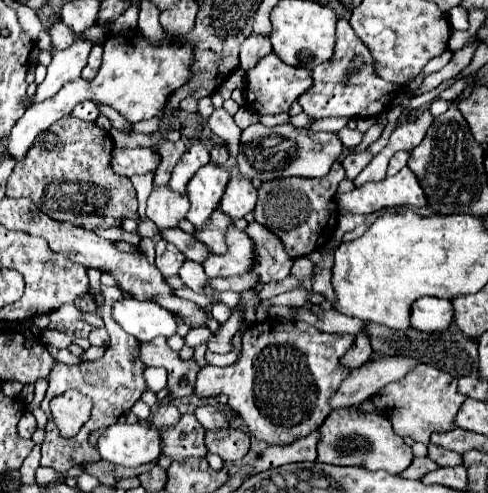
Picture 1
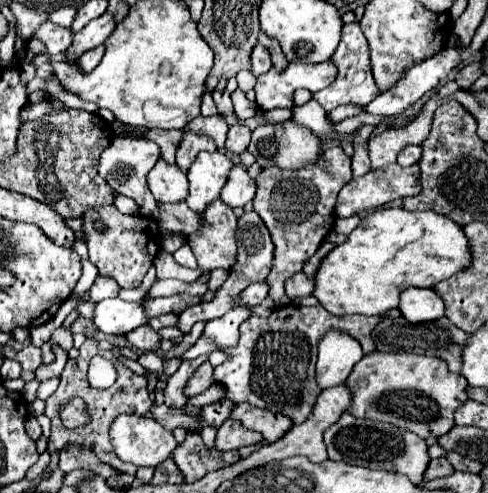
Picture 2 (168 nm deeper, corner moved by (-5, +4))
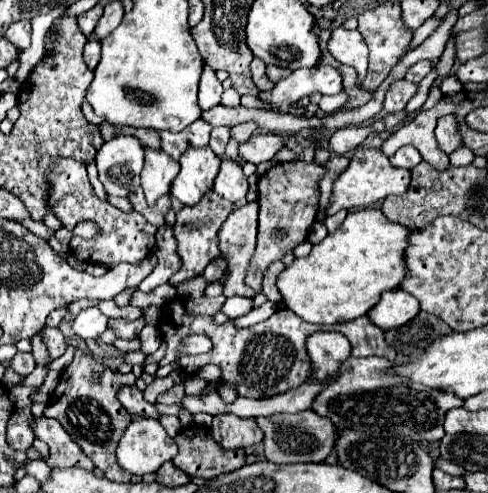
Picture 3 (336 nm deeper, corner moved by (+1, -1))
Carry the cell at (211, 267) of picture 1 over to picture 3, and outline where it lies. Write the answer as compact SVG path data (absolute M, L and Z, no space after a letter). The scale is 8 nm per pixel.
M213 190L205 194L205 198L197 204L197 206L185 206L179 214L177 214L177 222L173 226L173 234L177 238L177 244L179 244L179 256L183 260L183 266L177 274L171 276L169 284L179 284L183 282L185 278L193 278L197 276L197 268L203 260L203 270L207 268L209 262L217 260L219 258L219 248L217 248L217 232L221 228L221 224L225 222L225 218L229 216L229 212L233 210L233 204L231 202L225 202L223 198L219 198Z

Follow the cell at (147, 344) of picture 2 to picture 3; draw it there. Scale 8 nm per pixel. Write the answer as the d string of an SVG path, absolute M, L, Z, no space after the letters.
M123 318L109 320L109 328L113 328L113 326L115 326L119 338L123 338L123 340L133 340L133 338L137 338L139 332L143 330L145 320L143 320L143 318L135 320L135 322L127 322L127 320L123 320Z

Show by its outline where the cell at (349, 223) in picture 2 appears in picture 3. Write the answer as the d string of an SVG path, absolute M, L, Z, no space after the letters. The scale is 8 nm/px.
M341 209L337 214L332 216L327 216L325 225L329 233L335 232L343 223L344 219L346 218L348 211L345 209Z

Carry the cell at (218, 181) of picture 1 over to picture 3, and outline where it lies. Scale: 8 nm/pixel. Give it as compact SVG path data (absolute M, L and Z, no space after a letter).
M189 148L181 160L181 172L171 184L171 194L185 206L195 206L209 190L219 174L221 158L211 148Z

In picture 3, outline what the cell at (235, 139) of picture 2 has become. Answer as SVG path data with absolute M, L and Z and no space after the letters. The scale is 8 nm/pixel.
M255 122L237 124L237 126L231 128L231 138L233 138L237 144L241 144L241 142L245 142L245 140L255 132L255 130L257 130L257 124L255 124Z

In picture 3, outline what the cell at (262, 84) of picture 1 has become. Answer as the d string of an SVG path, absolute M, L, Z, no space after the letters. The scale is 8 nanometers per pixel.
M315 66L301 68L291 72L291 76L283 78L273 86L273 90L259 92L257 98L265 104L271 104L277 112L287 114L289 108L303 96L311 96L313 92L321 94L339 94L341 92L341 74L333 66Z

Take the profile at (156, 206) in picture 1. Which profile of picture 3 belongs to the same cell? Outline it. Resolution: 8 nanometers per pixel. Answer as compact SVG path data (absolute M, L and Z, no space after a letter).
M145 148L145 168L141 172L141 186L149 206L155 206L157 198L169 196L169 184L179 172L179 162L171 160L165 152Z

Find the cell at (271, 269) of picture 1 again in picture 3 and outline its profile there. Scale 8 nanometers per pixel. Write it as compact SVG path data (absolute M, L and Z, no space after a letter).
M247 202L243 208L237 208L229 214L225 224L219 230L219 250L227 258L227 270L229 276L225 278L225 296L247 296L253 298L255 290L245 286L245 274L249 268L249 258L253 258L253 250L257 244L257 202Z

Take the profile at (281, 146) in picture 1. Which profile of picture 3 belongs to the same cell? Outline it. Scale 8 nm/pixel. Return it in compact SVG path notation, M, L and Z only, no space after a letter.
M253 134L253 138L239 144L239 154L243 156L243 160L259 164L265 160L273 160L283 146L285 144L279 134Z

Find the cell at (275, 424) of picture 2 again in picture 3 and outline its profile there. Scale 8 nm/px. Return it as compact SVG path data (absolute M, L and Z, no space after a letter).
M303 410L297 414L273 414L269 418L255 418L257 426L263 430L265 438L265 458L275 464L293 462L323 462L333 450L335 424L329 418L319 416L315 410Z

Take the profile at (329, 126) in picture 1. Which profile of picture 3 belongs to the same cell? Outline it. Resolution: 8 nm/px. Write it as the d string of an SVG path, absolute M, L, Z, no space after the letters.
M405 78L393 82L393 84L389 86L387 94L385 94L385 102L383 102L385 112L393 114L393 112L405 110L407 102L417 94L417 90L419 90L419 84L409 82L409 80L405 80Z

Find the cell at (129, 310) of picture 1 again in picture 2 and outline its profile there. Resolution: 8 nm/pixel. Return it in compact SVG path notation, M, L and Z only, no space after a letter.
M119 297L103 299L95 305L93 323L105 335L123 335L139 325L147 325L147 315L141 303L129 303Z

